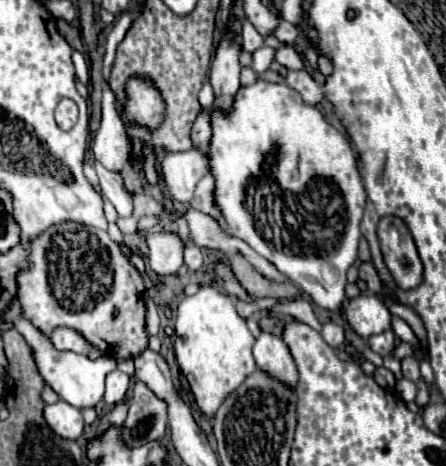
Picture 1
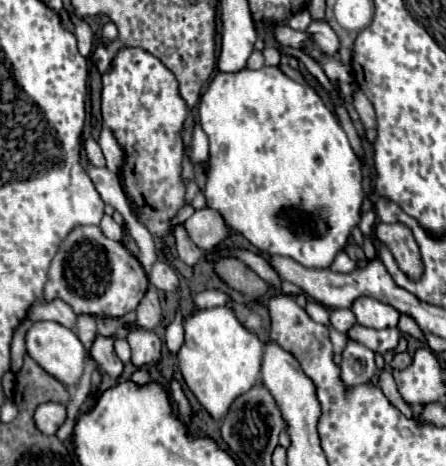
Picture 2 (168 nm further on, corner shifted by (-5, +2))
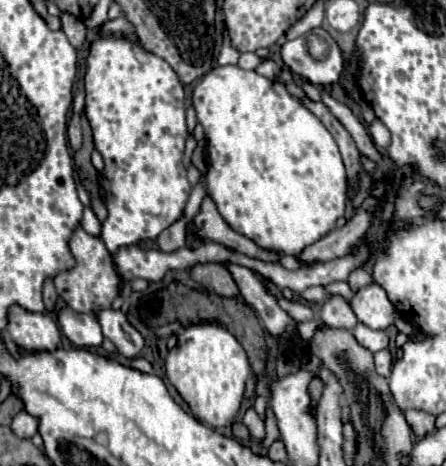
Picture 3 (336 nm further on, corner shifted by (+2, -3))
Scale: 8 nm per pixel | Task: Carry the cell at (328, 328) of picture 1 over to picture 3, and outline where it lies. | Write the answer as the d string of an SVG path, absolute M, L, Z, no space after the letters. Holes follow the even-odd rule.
M330 295L328 301L322 305L320 317L330 327L354 329L356 323L358 323L356 313L350 307L350 301L346 301L342 295Z

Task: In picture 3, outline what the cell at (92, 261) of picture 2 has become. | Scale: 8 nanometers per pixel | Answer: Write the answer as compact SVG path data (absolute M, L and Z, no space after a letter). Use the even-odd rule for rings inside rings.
M80 225L74 229L70 237L70 249L76 257L76 267L72 271L64 271L54 277L54 285L58 295L66 301L68 307L72 307L78 313L92 313L94 309L108 309L112 307L112 301L120 293L120 277L116 277L116 269L112 265L112 255L108 253L104 241L100 237L94 237L86 233Z

